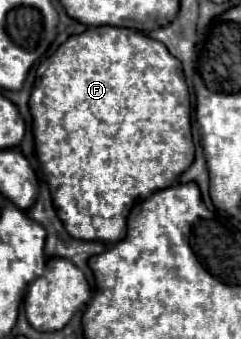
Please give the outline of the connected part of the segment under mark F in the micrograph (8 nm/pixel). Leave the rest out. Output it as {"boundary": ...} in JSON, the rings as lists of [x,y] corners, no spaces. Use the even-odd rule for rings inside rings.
{"boundary":[[[98,26],[98,28],[88,28],[82,34],[70,36],[64,44],[53,55],[46,58],[40,64],[40,71],[44,74],[40,76],[38,86],[30,94],[30,114],[34,118],[34,138],[36,138],[36,154],[42,164],[52,204],[58,214],[58,218],[64,222],[64,228],[72,238],[78,240],[100,240],[100,242],[120,242],[126,234],[126,216],[132,210],[132,206],[138,200],[148,198],[156,190],[164,190],[172,186],[178,176],[188,170],[188,166],[194,160],[194,142],[192,142],[192,130],[190,123],[190,92],[184,82],[180,62],[174,58],[168,48],[154,40],[148,38],[146,34],[130,28],[116,28],[116,26]]]}

